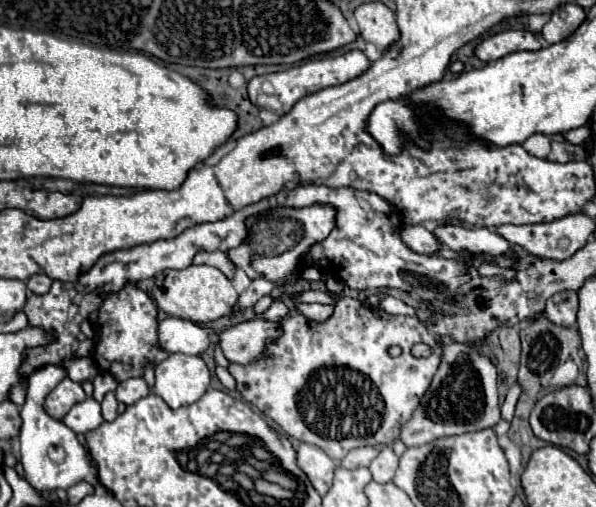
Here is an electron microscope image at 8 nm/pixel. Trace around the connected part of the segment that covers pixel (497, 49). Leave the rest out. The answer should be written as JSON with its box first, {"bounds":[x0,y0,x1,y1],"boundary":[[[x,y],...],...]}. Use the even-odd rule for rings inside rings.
{"bounds":[475,30,541,62],"boundary":[[[505,30],[485,38],[477,46],[475,54],[481,62],[493,62],[519,50],[535,52],[535,50],[541,50],[541,44],[529,30]]]}

